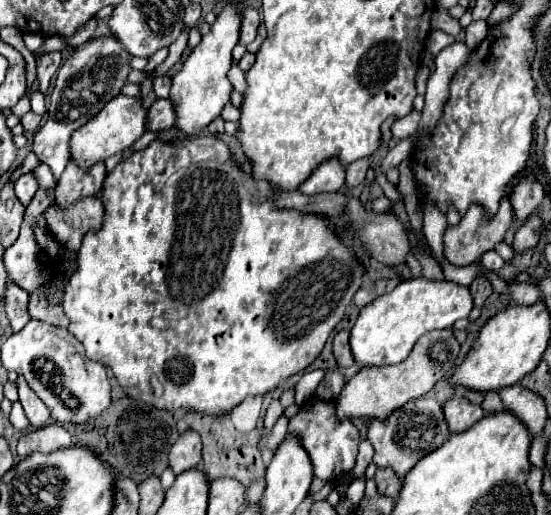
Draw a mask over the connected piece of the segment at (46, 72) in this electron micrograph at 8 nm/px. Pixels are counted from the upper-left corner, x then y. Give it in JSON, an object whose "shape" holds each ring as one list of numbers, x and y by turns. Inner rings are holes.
{"shape":[[54,51,35,58,36,78,39,90,45,94,50,87,50,80,62,64,61,52]]}

